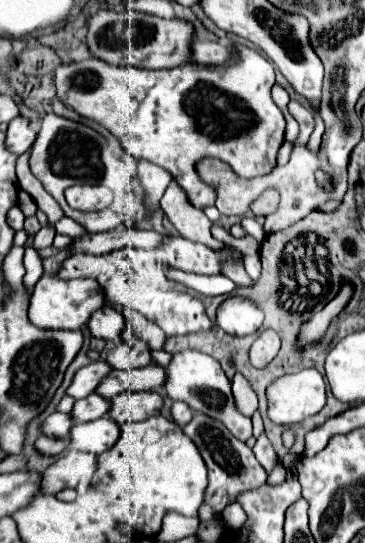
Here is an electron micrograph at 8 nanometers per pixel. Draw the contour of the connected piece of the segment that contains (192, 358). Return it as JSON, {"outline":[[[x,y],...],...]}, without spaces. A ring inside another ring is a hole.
{"outline":[[[185,350],[185,352],[173,354],[173,360],[167,366],[167,370],[169,370],[169,380],[165,382],[165,390],[171,400],[183,400],[191,404],[191,408],[197,414],[205,414],[209,418],[223,422],[223,426],[241,442],[247,442],[253,436],[251,418],[237,410],[235,398],[231,392],[231,380],[225,376],[225,372],[221,370],[215,358],[197,350]]]}

